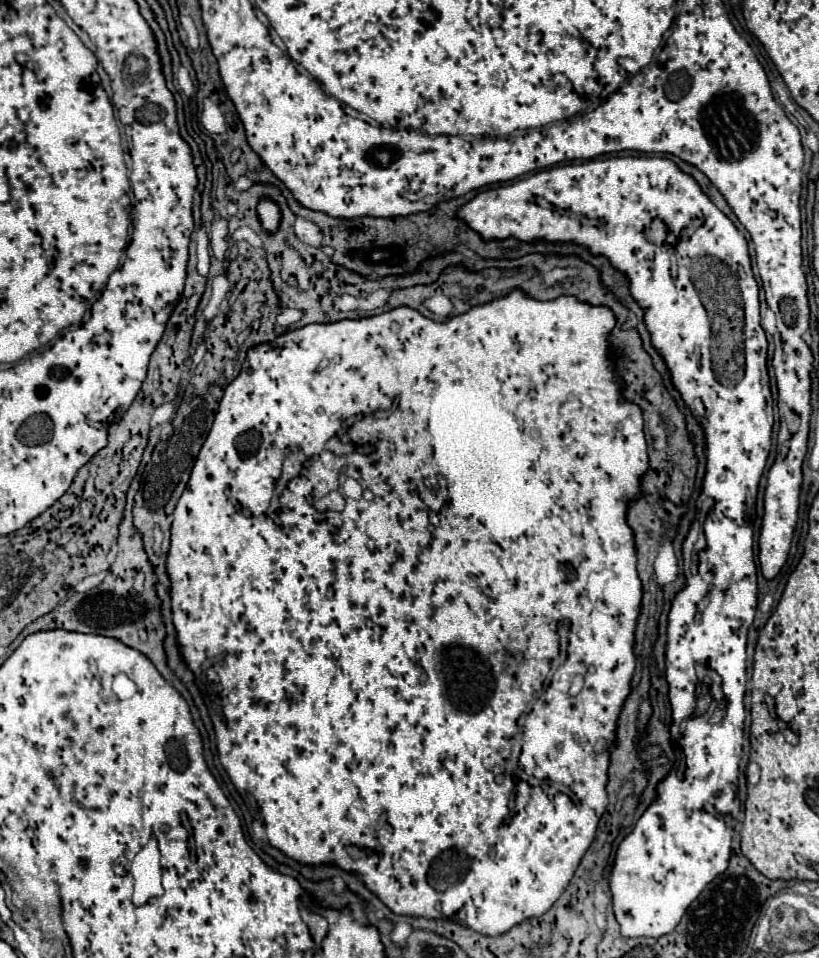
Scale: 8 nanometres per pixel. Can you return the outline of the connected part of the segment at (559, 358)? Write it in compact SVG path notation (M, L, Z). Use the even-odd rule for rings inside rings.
M514 290L512 294L508 294L508 298L488 302L488 306L474 306L468 314L452 316L444 324L428 320L420 312L402 306L402 308L394 308L394 310L378 314L378 316L364 318L364 320L342 320L336 324L308 324L300 330L280 334L274 342L248 350L246 362L244 362L238 378L234 382L230 382L224 390L212 430L194 462L188 486L176 504L172 536L170 536L170 550L168 550L168 558L166 558L166 572L170 578L172 624L178 634L180 656L182 656L184 664L192 670L194 682L198 686L208 684L208 688L210 688L208 690L210 692L208 710L210 710L210 718L214 724L218 756L220 756L224 770L228 772L234 788L244 798L244 802L256 804L254 810L260 814L260 820L268 834L268 842L274 848L278 848L288 858L292 858L300 864L306 864L306 866L330 864L330 866L338 866L346 872L356 874L360 878L360 882L370 892L374 892L394 914L422 916L422 918L434 918L434 920L444 918L444 920L462 924L484 936L502 936L512 926L516 926L524 920L540 918L560 898L560 894L568 886L580 858L592 844L592 840L596 836L598 820L608 806L608 796L606 796L608 754L606 754L606 748L598 754L594 752L594 748L602 740L608 744L610 736L614 740L614 730L616 730L616 720L618 720L620 708L622 708L626 696L630 694L630 678L634 672L634 652L632 652L634 628L636 628L636 618L640 612L642 584L636 574L636 550L634 550L632 530L628 528L626 518L624 518L624 494L632 494L632 490L636 490L636 474L640 474L640 470L644 470L644 466L648 466L648 454L644 454L646 442L644 442L640 408L628 406L628 402L620 402L620 386L616 386L616 378L612 378L612 366L608 366L608 358L606 358L608 332L614 328L614 324L616 324L614 314L604 306L590 306L572 296L560 296L550 302L538 302L534 298L528 298L524 292ZM323 360L327 360L328 364L322 370L318 370L318 366ZM344 430L352 430L352 440L358 450L348 456L334 456L332 452L328 452L324 448L324 444L332 436L336 436ZM296 448L300 448L306 456L314 456L314 458L310 462L306 462L306 466L298 478L290 480L284 490L278 490L278 480L282 476L282 464L284 464L286 456ZM354 474L360 474L358 482L362 484L362 496L358 500L344 496L344 480L346 480L346 476L354 478ZM330 490L341 490L342 495L346 498L346 508L344 508L344 512L330 512L328 516L318 514L312 508L312 500L322 498ZM368 522L378 522L378 532L368 532ZM450 645L470 647L470 672L472 674L470 676L468 676L468 672L466 672L466 676L454 674L454 670L458 666L450 662L450 682L444 682L444 678L440 674L441 655ZM578 674L584 676L584 688L576 696L572 696L570 686L572 686L574 676L578 676Z

